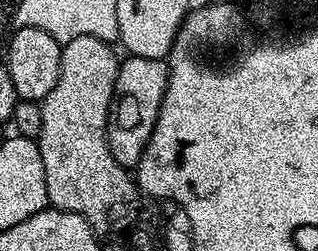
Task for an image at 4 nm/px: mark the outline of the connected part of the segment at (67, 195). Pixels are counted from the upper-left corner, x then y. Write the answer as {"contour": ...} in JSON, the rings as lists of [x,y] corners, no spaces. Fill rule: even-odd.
{"contour":[[[79,36],[67,41],[60,49],[60,77],[58,82],[54,82],[54,90],[50,90],[50,94],[46,94],[46,98],[39,101],[42,110],[42,130],[38,137],[38,143],[42,154],[42,166],[46,166],[46,194],[48,195],[49,205],[63,212],[78,214],[82,218],[86,218],[88,225],[96,232],[104,232],[104,224],[120,224],[120,216],[136,216],[136,192],[139,189],[133,173],[129,169],[123,168],[118,162],[114,162],[114,154],[110,154],[110,146],[108,145],[108,115],[112,105],[114,82],[118,78],[121,61],[121,57],[116,56],[112,47],[113,45],[109,41],[93,36]]]}

